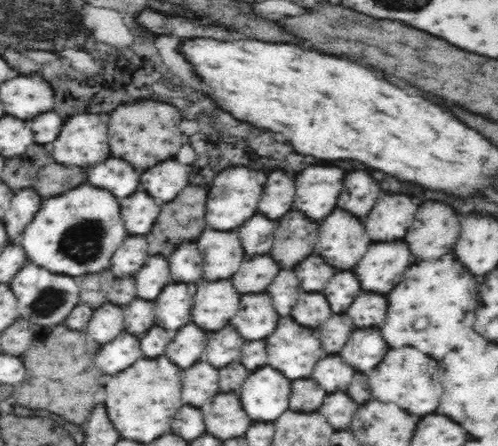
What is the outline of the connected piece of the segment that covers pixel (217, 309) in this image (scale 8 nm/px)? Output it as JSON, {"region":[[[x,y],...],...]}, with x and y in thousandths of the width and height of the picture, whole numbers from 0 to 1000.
{"region":[[[462,628],[402,632],[390,668],[386,717],[406,740],[442,740],[478,695],[482,659]]]}

